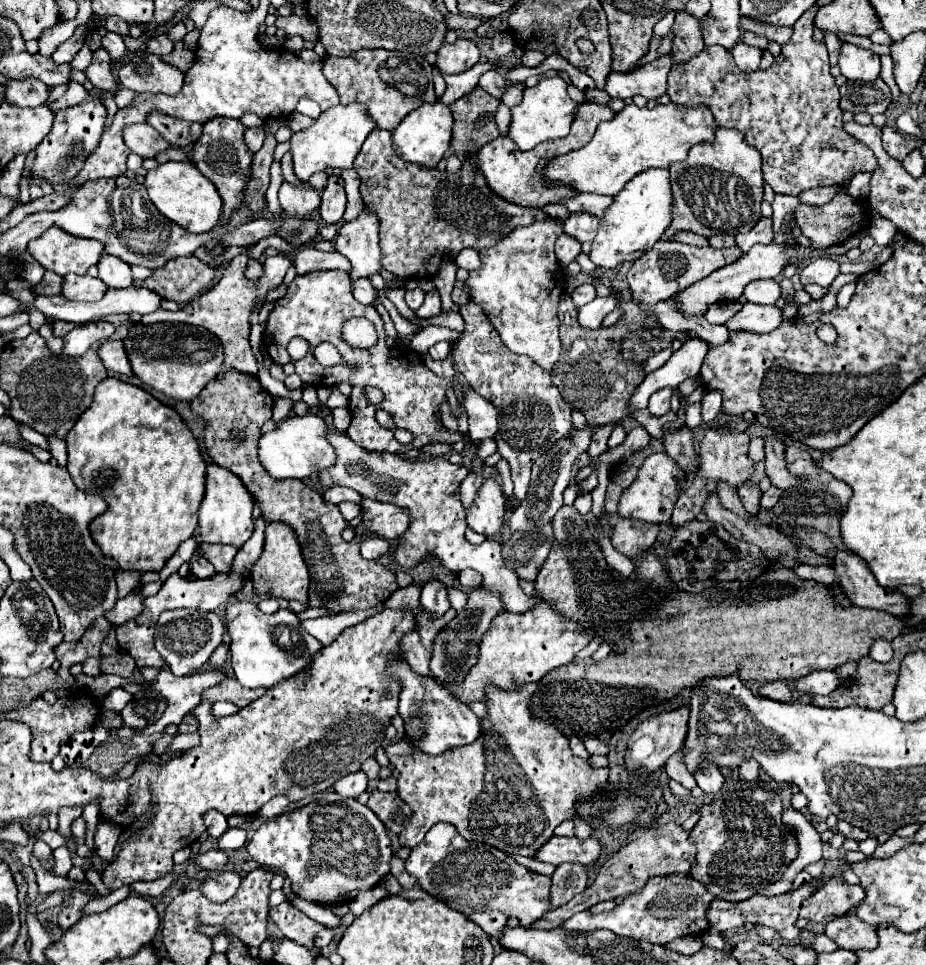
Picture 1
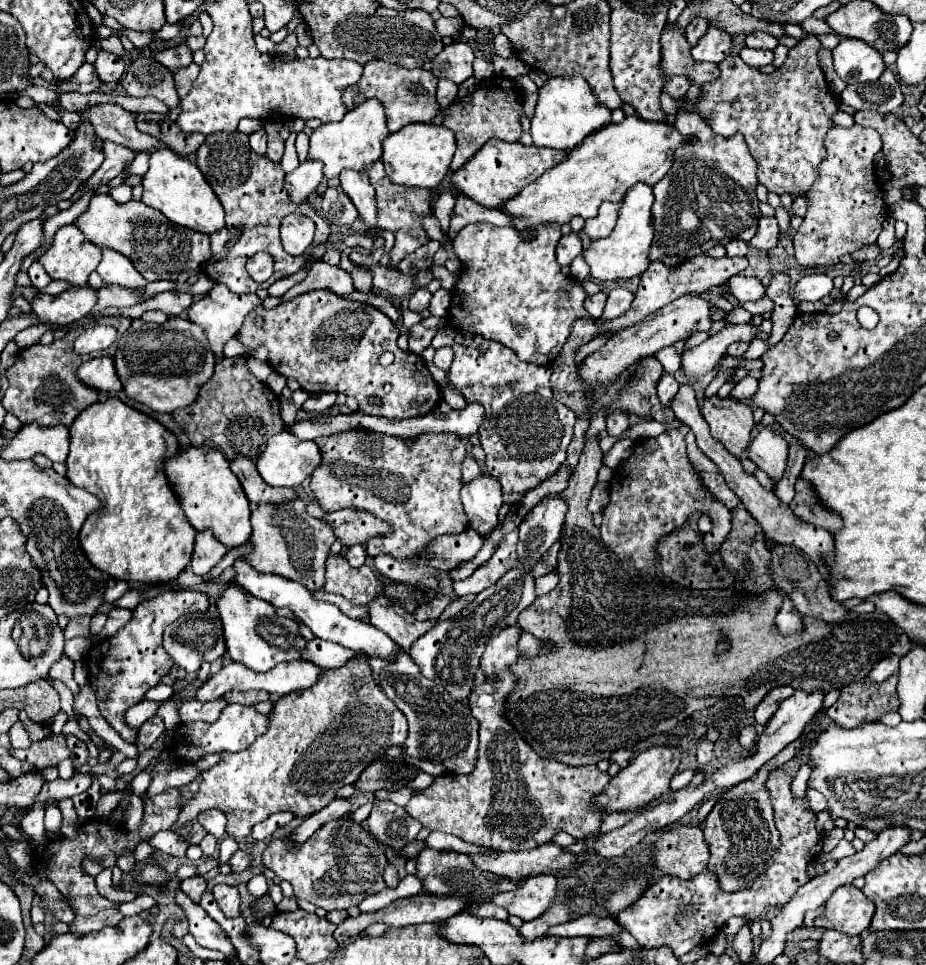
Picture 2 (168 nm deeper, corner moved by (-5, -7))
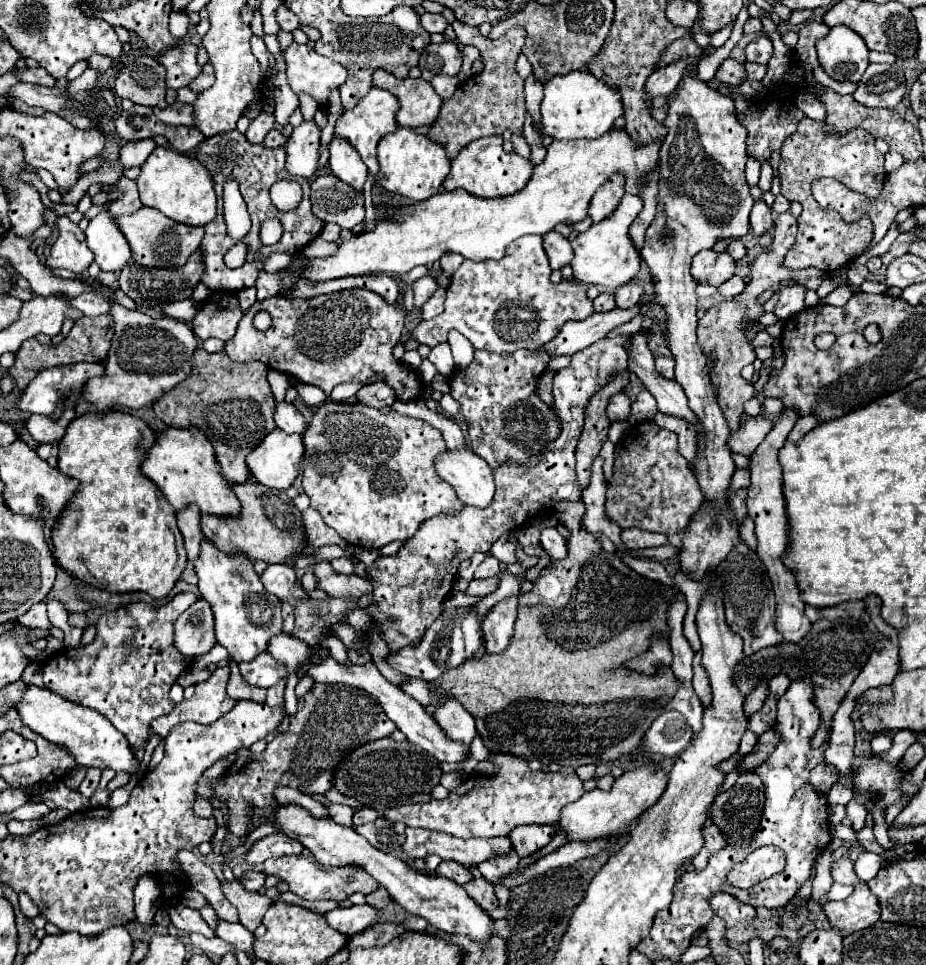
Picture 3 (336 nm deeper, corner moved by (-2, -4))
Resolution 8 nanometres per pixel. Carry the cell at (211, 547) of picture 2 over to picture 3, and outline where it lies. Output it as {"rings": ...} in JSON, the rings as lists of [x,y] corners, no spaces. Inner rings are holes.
{"rings":[[[188,504],[186,508],[176,512],[176,522],[178,528],[184,536],[186,542],[186,550],[188,550],[188,560],[194,560],[194,556],[198,556],[198,548],[202,542],[202,530],[200,530],[200,508],[196,504]]]}

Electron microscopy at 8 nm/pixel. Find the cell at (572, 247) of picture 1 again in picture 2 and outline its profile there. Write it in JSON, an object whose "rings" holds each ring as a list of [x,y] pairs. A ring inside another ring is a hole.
{"rings":[[[569,233],[557,245],[557,261],[561,267],[569,267],[577,255],[581,255],[581,239],[577,233]]]}

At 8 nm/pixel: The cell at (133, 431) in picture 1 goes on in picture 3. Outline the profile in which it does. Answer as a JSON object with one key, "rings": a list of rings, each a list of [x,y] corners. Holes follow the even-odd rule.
{"rings":[[[106,412],[104,416],[82,414],[68,424],[64,438],[58,444],[58,470],[76,478],[80,488],[58,516],[50,540],[56,564],[72,578],[106,592],[146,592],[154,598],[168,596],[178,582],[186,566],[186,552],[182,546],[182,534],[176,526],[176,514],[156,484],[140,472],[144,450],[152,448],[154,440],[154,432],[140,418],[124,412]]]}

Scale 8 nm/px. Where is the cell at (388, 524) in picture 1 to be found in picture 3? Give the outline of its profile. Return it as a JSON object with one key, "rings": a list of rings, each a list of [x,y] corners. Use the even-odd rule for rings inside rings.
{"rings":[[[314,508],[302,512],[302,520],[304,520],[304,534],[308,536],[306,538],[308,546],[304,548],[304,556],[310,556],[316,548],[324,544],[340,544],[340,536],[336,534],[336,530],[328,528],[322,522],[322,516]]]}

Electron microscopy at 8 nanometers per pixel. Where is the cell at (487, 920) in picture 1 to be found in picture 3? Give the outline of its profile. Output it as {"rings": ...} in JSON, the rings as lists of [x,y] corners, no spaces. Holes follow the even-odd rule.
{"rings":[[[472,866],[470,872],[472,872],[474,878],[472,878],[468,884],[464,884],[464,890],[468,892],[468,896],[470,896],[482,910],[486,910],[486,912],[496,910],[496,908],[498,908],[498,898],[494,896],[492,886],[484,880],[484,876],[480,874],[478,868]]]}

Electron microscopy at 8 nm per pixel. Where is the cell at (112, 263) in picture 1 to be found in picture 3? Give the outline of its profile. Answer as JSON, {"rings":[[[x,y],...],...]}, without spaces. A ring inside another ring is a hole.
{"rings":[[[100,212],[86,228],[86,244],[96,256],[96,264],[106,272],[120,272],[130,262],[132,252],[122,236],[116,220],[108,212]]]}

